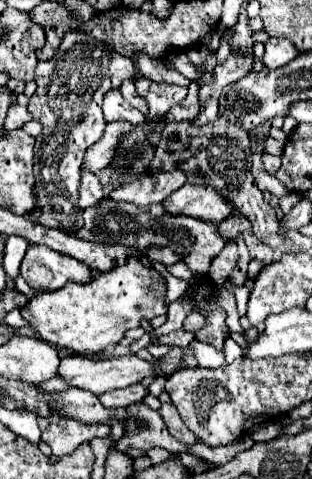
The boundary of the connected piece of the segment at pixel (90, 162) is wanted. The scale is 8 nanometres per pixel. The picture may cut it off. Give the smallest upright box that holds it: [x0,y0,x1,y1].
[82,122,132,174]

